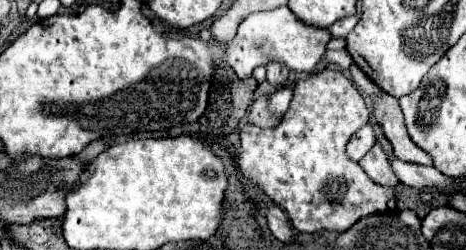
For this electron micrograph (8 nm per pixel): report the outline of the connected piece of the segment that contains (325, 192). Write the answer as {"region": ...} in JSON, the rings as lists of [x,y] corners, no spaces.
{"region":[[[322,69],[310,77],[298,79],[294,85],[288,113],[276,127],[262,129],[256,125],[244,125],[240,131],[240,159],[238,167],[242,175],[260,187],[282,211],[286,211],[290,223],[298,231],[334,231],[342,233],[354,225],[360,217],[372,213],[384,213],[388,201],[394,199],[394,189],[376,185],[358,163],[344,155],[348,139],[368,123],[368,107],[356,87],[336,69]]]}

